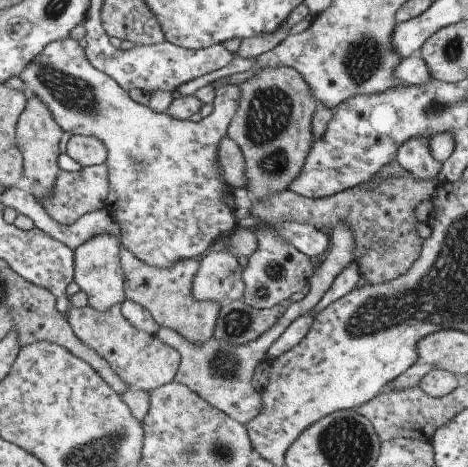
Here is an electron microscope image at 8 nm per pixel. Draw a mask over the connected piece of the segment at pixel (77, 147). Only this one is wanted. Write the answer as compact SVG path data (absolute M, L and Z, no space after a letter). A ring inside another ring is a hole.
M70 135L66 144L66 154L80 167L102 165L106 160L105 146L96 137Z

